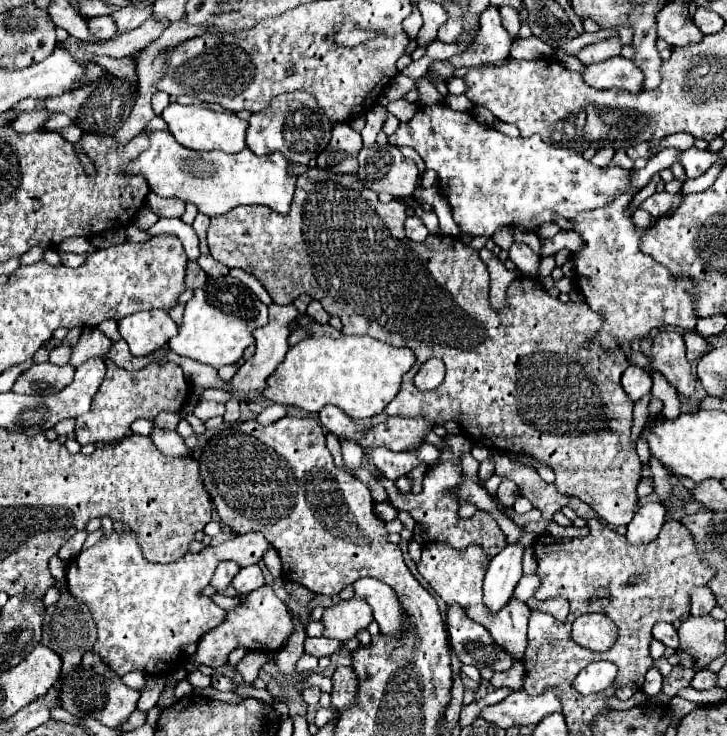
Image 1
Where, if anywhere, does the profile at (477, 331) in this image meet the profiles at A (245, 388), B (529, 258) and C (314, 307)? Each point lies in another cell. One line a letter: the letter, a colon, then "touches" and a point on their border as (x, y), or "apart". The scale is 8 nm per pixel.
A: touches (281, 304)
B: touches (527, 276)
C: touches (322, 306)

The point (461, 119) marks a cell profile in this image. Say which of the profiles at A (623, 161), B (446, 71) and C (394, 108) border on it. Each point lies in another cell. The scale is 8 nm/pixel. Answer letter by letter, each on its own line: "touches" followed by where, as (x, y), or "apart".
A: touches (619, 167)
B: apart
C: touches (413, 116)

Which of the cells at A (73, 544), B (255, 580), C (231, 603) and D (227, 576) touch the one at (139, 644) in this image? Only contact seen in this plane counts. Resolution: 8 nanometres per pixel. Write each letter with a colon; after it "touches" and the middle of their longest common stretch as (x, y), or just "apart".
A: touches (75, 556)
B: touches (248, 565)
C: touches (218, 605)
D: touches (219, 562)

